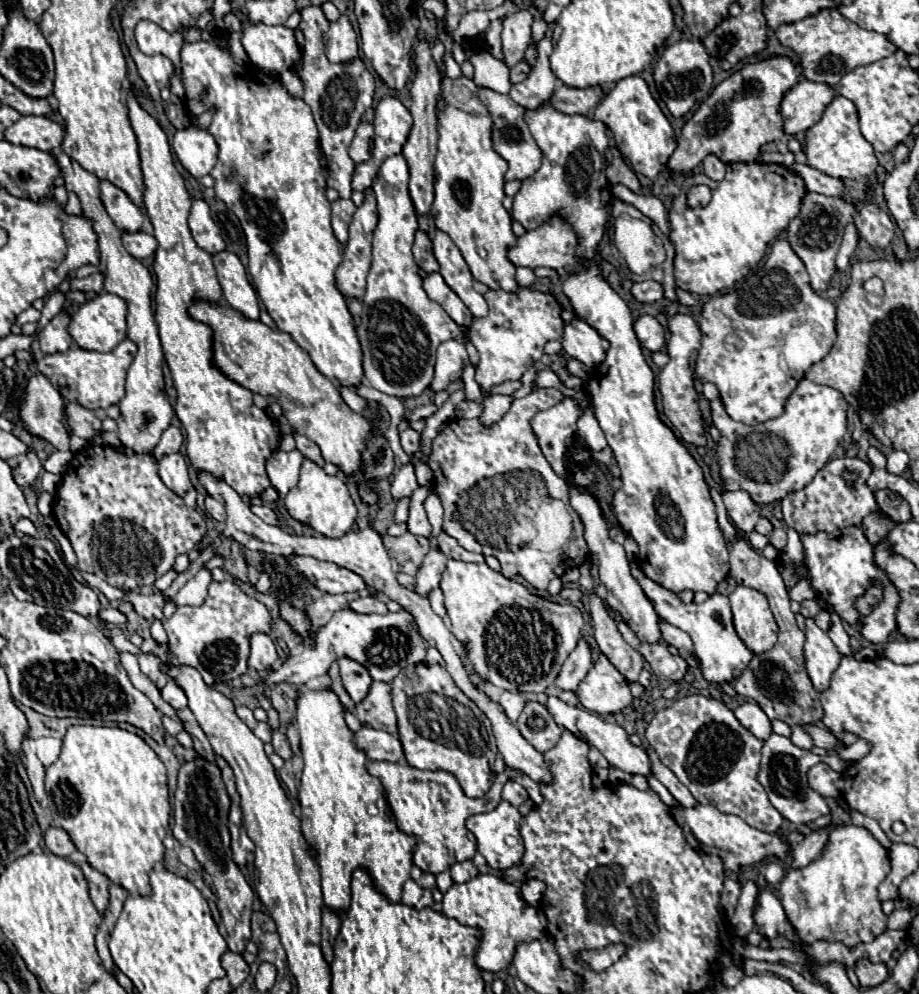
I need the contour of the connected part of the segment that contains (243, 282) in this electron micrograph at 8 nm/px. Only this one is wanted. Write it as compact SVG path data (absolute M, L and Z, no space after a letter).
M219 252L213 256L213 264L223 288L225 302L233 310L241 312L247 320L259 320L257 292L249 284L241 260L233 252Z

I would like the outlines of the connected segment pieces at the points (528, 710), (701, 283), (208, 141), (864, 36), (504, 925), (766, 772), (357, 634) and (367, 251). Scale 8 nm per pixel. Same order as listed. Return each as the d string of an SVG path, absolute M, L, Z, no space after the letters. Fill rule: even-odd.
M537 700L525 702L525 708L517 718L515 726L519 728L523 738L539 752L547 752L549 748L553 748L563 732L555 724L555 720L551 720L551 714L547 712L547 708Z
M727 164L727 174L721 182L707 178L703 172L687 176L681 194L673 200L669 210L669 240L675 246L675 284L701 296L717 294L733 286L759 264L769 244L799 214L805 194L807 186L803 178L781 164ZM695 184L707 184L713 190L713 200L693 210L685 204L685 194Z
M195 124L177 130L173 136L173 150L183 164L183 168L195 178L203 178L211 172L217 162L217 142L215 138Z
M835 8L821 10L815 16L807 16L791 24L781 24L775 34L783 46L793 48L793 52L797 54L803 68L803 78L825 82L829 86L835 86L853 68L877 62L897 50L895 44L887 40L887 36L859 28L855 22L841 16Z
M479 874L469 882L453 884L443 896L443 914L455 918L459 924L479 926L483 930L475 962L481 970L489 972L505 970L513 962L513 954L519 944L539 940L545 934L545 920L541 926L539 910L525 904L519 886L493 874Z
M771 734L765 740L765 746L763 746L761 754L763 754L763 758L761 758L759 782L763 784L771 804L783 814L783 818L787 818L795 826L801 826L801 824L807 824L807 822L811 822L819 816L831 814L825 798L819 796L807 784L807 770L811 766L815 766L817 762L821 762L821 756L815 756L811 750L797 748L789 738L779 736L779 734Z
M347 608L347 610L337 610L329 620L329 624L319 628L311 642L305 642L301 654L285 660L281 668L269 670L263 676L263 682L265 684L289 682L289 684L301 686L315 676L327 674L329 666L341 656L347 656L363 664L369 670L373 680L391 682L407 664L423 660L425 652L427 652L427 642L423 640L423 636L419 636L413 616L407 614L405 610L397 614L379 616L379 614L359 614Z
M367 188L363 194L365 202L353 214L343 262L335 272L339 290L349 298L363 298L365 294L365 278L371 268L371 240L373 240L373 230L377 226L375 192Z

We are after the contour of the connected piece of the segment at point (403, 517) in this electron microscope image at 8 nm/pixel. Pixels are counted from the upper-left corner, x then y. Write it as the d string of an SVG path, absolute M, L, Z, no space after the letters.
M410 497L402 498L396 506L394 518L397 523L406 522L409 515Z

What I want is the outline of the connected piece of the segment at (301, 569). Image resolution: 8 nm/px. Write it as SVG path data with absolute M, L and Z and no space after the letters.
M293 556L289 558L289 562L299 574L307 576L323 592L345 594L345 592L359 592L367 588L365 580L359 574L341 568L333 562L321 562L311 556Z

